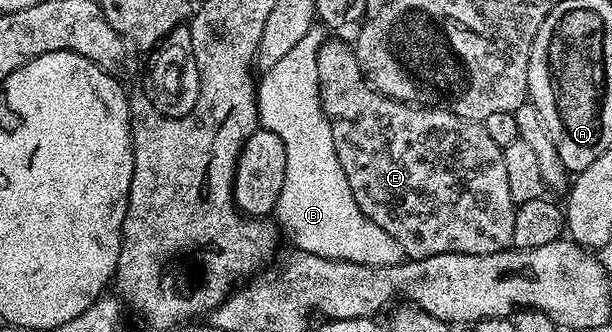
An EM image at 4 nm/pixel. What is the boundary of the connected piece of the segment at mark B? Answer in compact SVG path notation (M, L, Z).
M313 26L306 34L306 38L301 38L298 42L298 46L294 46L294 50L290 50L290 54L286 54L286 58L280 59L269 72L263 73L258 80L256 109L260 115L260 127L270 130L274 134L278 134L278 138L282 138L282 146L286 146L286 178L282 182L282 194L276 203L274 220L281 233L286 237L287 243L289 240L289 242L292 243L291 247L297 252L318 254L318 258L330 258L331 260L345 260L346 262L368 264L372 268L385 268L391 264L399 264L405 259L402 246L398 246L398 242L394 242L394 238L390 238L390 234L386 234L386 230L382 230L382 226L370 222L366 218L366 214L362 214L358 202L354 202L354 190L350 190L350 182L346 182L346 174L342 170L342 162L338 162L338 154L334 150L334 134L330 134L328 119L326 118L324 107L320 101L320 82L318 80L318 50L324 44L325 39L325 29L320 26Z

